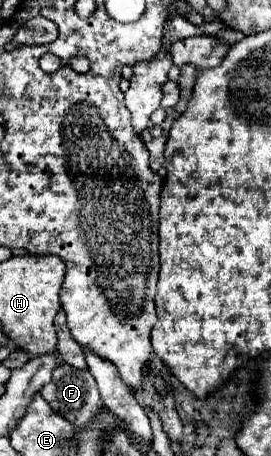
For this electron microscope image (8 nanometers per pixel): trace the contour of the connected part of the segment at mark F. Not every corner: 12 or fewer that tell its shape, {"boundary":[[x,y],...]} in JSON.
{"boundary":[[67,363],[41,397],[77,429],[101,405],[93,375]]}

